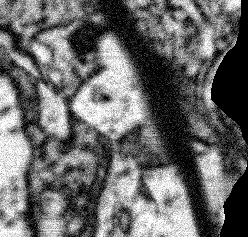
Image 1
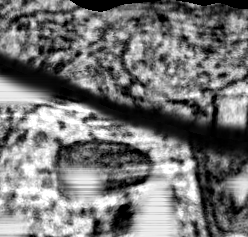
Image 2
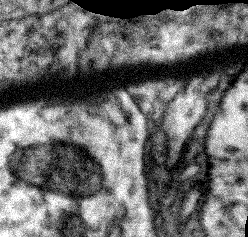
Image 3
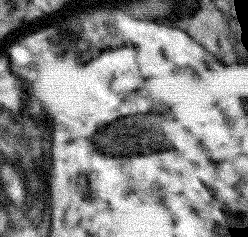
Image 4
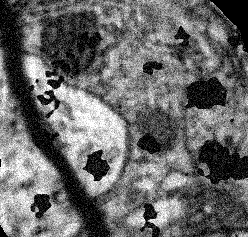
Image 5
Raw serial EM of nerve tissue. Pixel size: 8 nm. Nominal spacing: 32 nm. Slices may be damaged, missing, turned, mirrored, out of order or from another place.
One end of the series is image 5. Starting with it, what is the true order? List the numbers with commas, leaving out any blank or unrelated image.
5, 1, 4, 2, 3

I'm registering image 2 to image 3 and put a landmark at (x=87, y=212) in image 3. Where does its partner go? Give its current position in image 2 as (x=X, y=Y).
(x=134, y=197)

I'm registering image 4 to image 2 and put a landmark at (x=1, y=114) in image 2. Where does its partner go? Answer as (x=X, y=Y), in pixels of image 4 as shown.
(x=226, y=42)

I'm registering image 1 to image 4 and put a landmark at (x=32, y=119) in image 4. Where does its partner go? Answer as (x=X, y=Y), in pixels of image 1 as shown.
(x=88, y=148)

